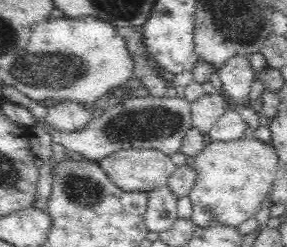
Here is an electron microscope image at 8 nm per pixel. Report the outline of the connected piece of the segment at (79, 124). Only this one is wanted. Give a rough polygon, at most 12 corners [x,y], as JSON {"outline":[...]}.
{"outline":[[66,100],[50,106],[50,129],[72,133],[93,120],[79,103]]}

